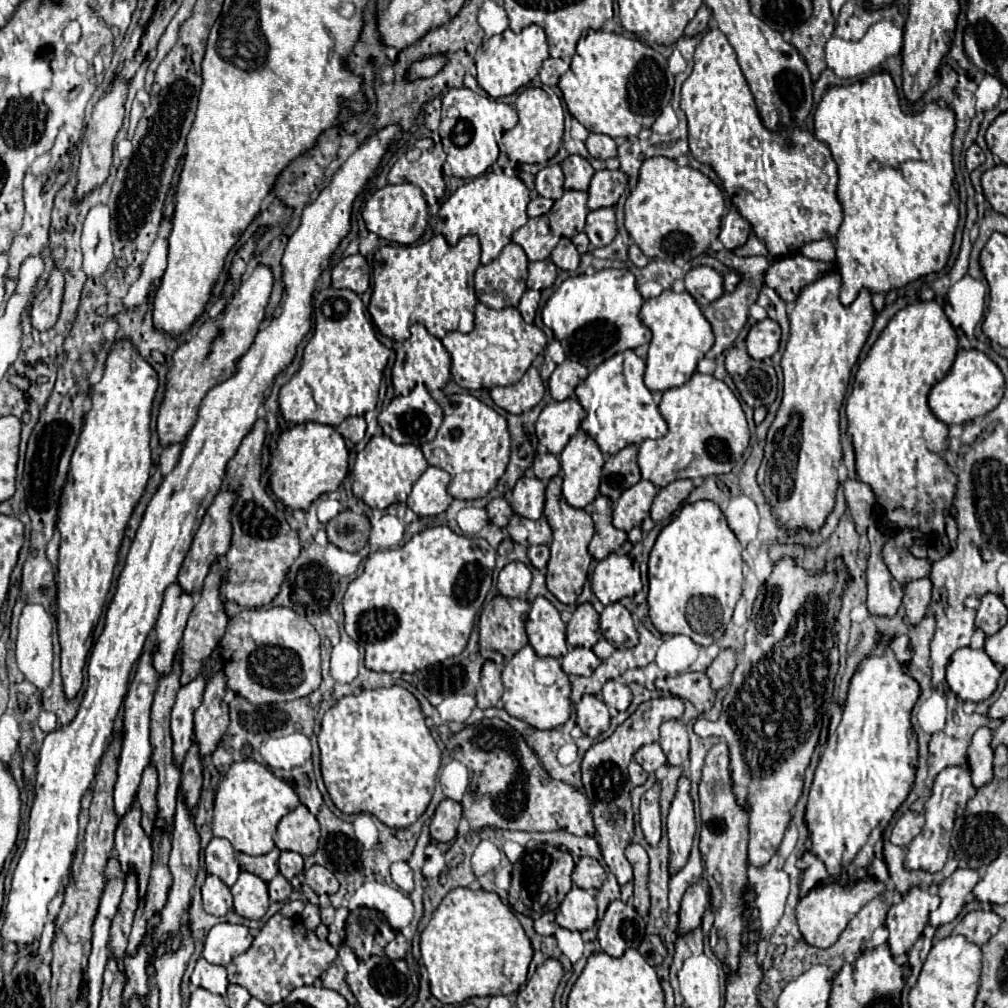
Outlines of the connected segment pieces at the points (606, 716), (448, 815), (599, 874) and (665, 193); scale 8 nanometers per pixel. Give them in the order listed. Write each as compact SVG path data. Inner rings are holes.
M582 696L580 704L576 706L576 714L578 714L578 720L576 724L582 728L582 732L590 738L596 738L600 736L602 732L608 730L610 726L610 712L608 712L608 706L598 700L596 696Z
M448 798L442 800L430 822L430 836L436 842L452 842L456 838L460 818L462 818L462 806Z
M580 858L574 872L572 872L572 882L584 890L598 890L606 880L606 872L600 866L598 860L594 858Z
M664 156L642 162L638 184L624 204L628 234L648 258L656 260L692 260L704 254L710 242L718 238L722 214L724 198L720 188L698 170L678 166Z

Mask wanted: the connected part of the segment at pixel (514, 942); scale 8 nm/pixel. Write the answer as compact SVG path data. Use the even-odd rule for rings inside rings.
M456 888L436 908L432 920L420 934L420 972L428 978L432 994L442 1004L462 1004L474 996L508 996L520 988L526 980L528 964L532 960L532 944L524 934L518 918L502 904L496 892Z

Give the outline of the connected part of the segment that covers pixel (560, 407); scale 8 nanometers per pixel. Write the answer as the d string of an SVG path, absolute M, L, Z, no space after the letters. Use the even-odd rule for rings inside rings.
M576 398L550 402L536 420L538 442L550 454L558 456L568 444L568 440L578 432L582 416L584 416L584 408L578 404Z

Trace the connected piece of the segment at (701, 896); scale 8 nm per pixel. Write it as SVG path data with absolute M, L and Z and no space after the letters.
M698 882L696 886L690 886L682 898L680 904L680 920L678 920L678 934L688 934L692 930L696 930L700 926L700 920L708 908L708 892L702 886L702 882Z

